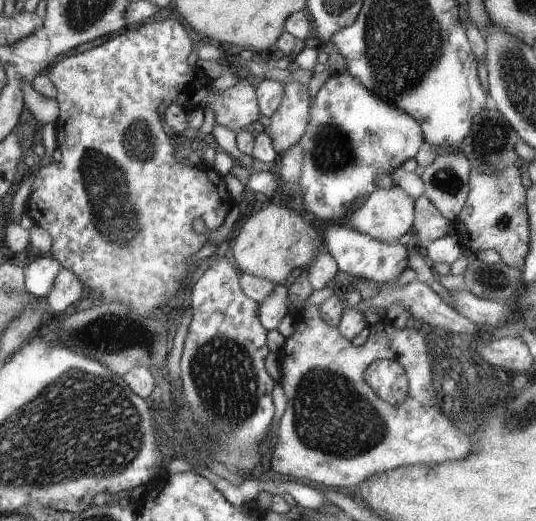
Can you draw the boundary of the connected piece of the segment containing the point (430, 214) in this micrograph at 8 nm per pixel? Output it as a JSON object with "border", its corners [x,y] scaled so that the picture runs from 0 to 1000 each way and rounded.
{"border":[[[793,372],[776,382],[774,430],[769,441],[776,449],[778,464],[797,470],[815,457],[838,451],[843,430],[845,426],[836,426],[815,405]]]}

